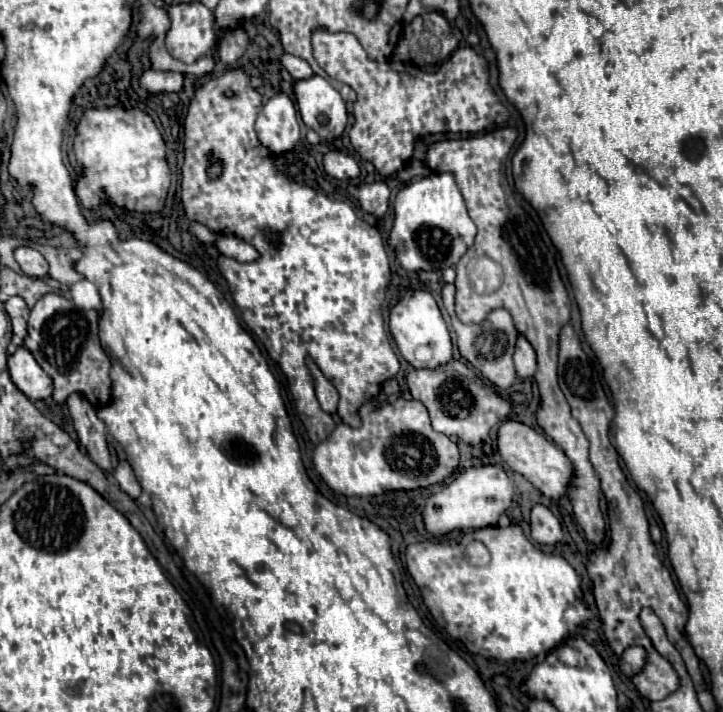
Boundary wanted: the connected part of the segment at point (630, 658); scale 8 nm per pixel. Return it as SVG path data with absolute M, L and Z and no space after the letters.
M627 648L621 656L621 670L623 674L627 676L633 676L637 670L641 670L643 666L643 660L645 660L645 650L643 648Z

